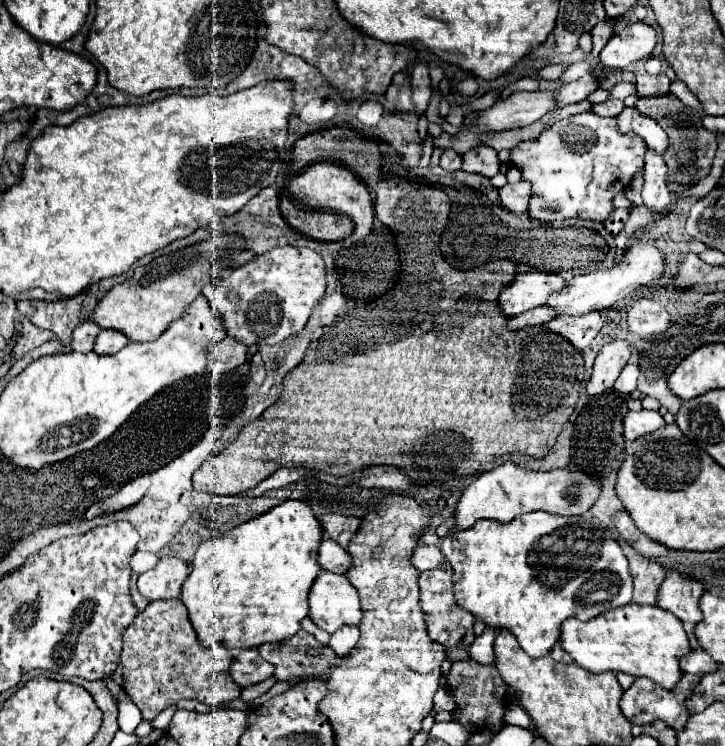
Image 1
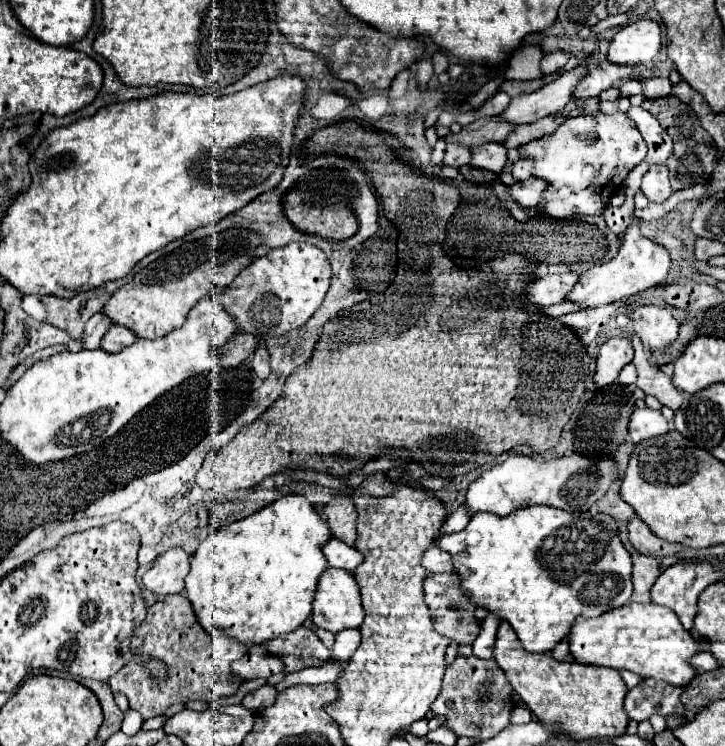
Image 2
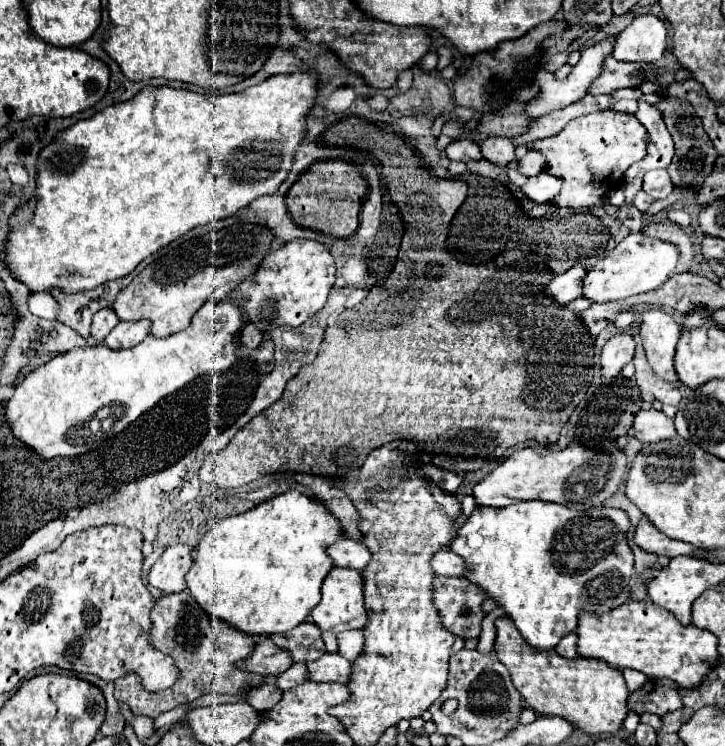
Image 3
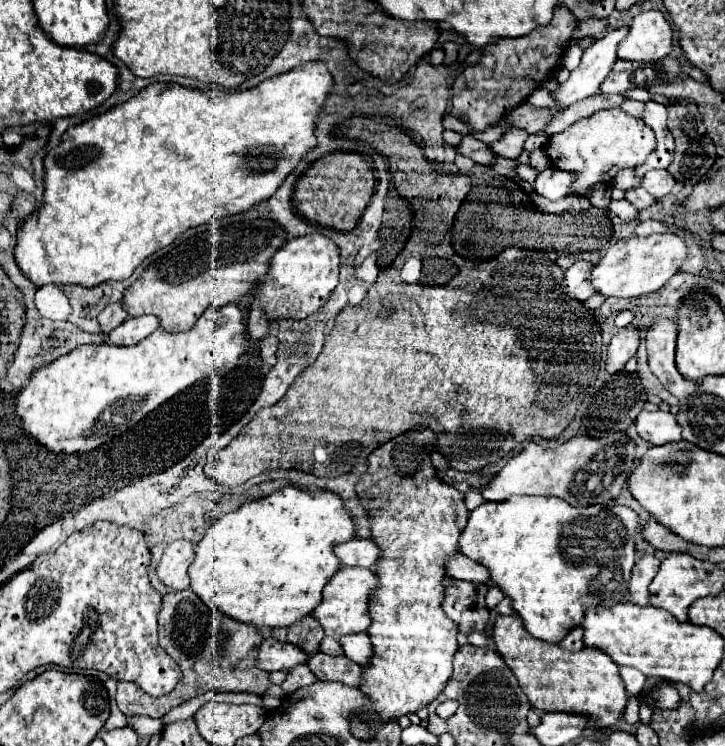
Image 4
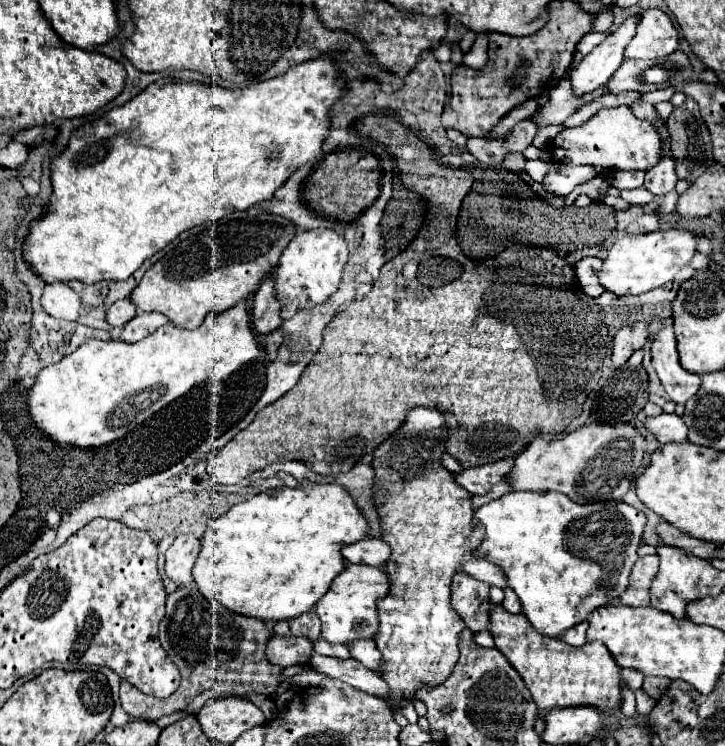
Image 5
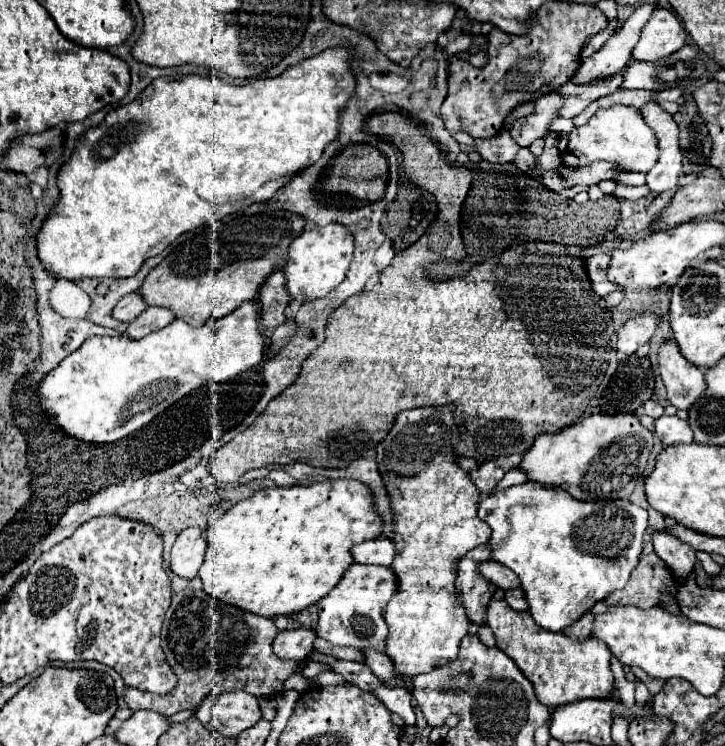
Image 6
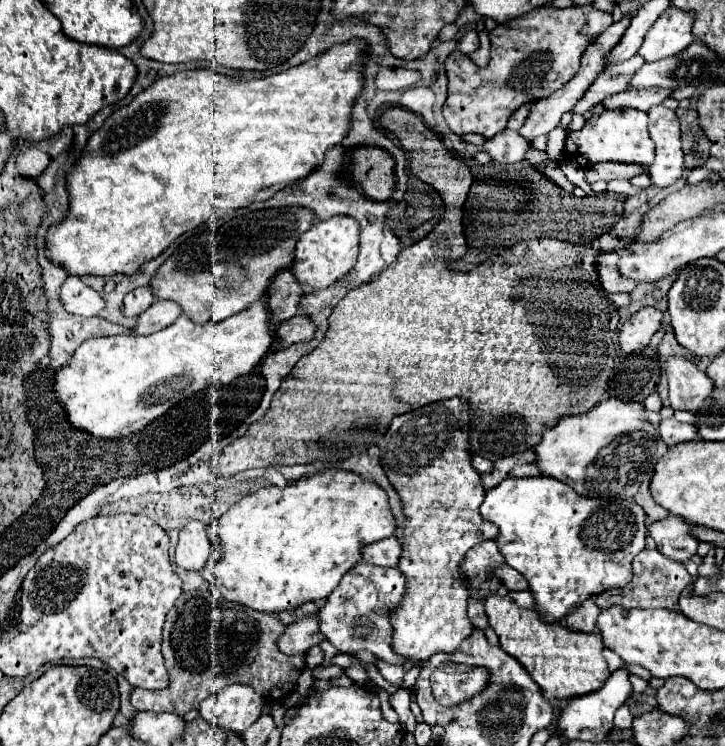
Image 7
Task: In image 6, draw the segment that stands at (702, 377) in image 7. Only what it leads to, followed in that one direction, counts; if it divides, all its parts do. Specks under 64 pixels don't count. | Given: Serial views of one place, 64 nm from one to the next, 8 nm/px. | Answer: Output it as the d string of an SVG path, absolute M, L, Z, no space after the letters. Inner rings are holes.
M666 340L660 350L658 350L658 368L662 382L668 390L668 400L674 404L678 410L688 410L692 406L702 390L706 388L704 384L704 374L696 366L690 366L674 340Z

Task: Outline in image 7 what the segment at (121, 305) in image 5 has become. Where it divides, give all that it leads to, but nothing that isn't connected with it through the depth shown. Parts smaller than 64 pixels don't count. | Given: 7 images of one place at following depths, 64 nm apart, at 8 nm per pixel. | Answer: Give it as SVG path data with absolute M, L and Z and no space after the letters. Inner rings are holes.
M142 286L138 290L132 290L124 298L124 316L138 316L138 314L142 314L152 302L154 302L154 296L150 296L150 286Z

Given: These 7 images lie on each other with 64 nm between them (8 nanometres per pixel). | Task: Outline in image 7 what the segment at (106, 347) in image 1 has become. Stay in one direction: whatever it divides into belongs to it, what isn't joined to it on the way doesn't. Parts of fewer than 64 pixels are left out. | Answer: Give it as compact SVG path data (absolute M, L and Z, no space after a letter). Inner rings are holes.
M154 302L146 312L138 316L134 334L154 334L174 324L178 316L180 316L180 310L178 306L174 306L174 302Z

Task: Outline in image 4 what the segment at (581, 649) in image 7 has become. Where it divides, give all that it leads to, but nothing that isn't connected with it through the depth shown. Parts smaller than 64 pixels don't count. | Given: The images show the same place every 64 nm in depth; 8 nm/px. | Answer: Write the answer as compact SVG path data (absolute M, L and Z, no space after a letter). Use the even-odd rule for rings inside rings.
M514 616L496 618L492 640L496 652L514 672L532 708L542 712L582 714L594 720L594 728L614 728L618 718L622 718L628 702L628 692L620 678L620 668L610 660L610 656L590 648L568 652L560 646L546 646L546 642L530 638L530 634L522 630L522 622L518 622L518 618Z

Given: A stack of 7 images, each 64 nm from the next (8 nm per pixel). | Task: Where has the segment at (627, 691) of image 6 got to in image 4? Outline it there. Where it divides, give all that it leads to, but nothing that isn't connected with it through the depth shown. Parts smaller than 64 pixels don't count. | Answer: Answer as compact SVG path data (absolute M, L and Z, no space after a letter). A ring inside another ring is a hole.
M634 696L628 698L628 706L626 706L626 712L624 712L624 720L628 724L636 724L640 718L638 718L638 702Z

